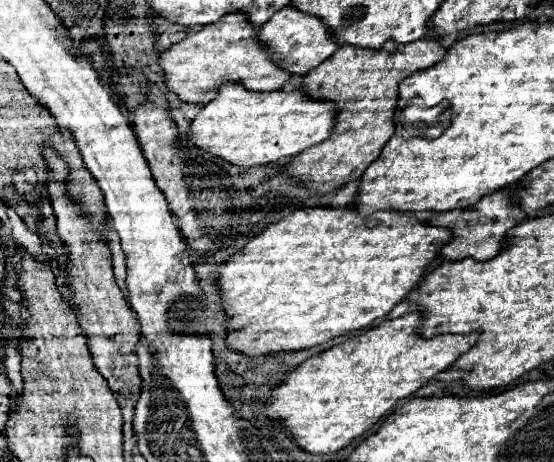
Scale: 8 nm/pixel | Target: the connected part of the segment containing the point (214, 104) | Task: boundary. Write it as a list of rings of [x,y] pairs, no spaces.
[[[221,84],[217,96],[191,122],[187,142],[233,166],[251,168],[297,156],[305,148],[327,140],[333,126],[335,106],[311,100],[301,90],[249,92],[239,84]]]

